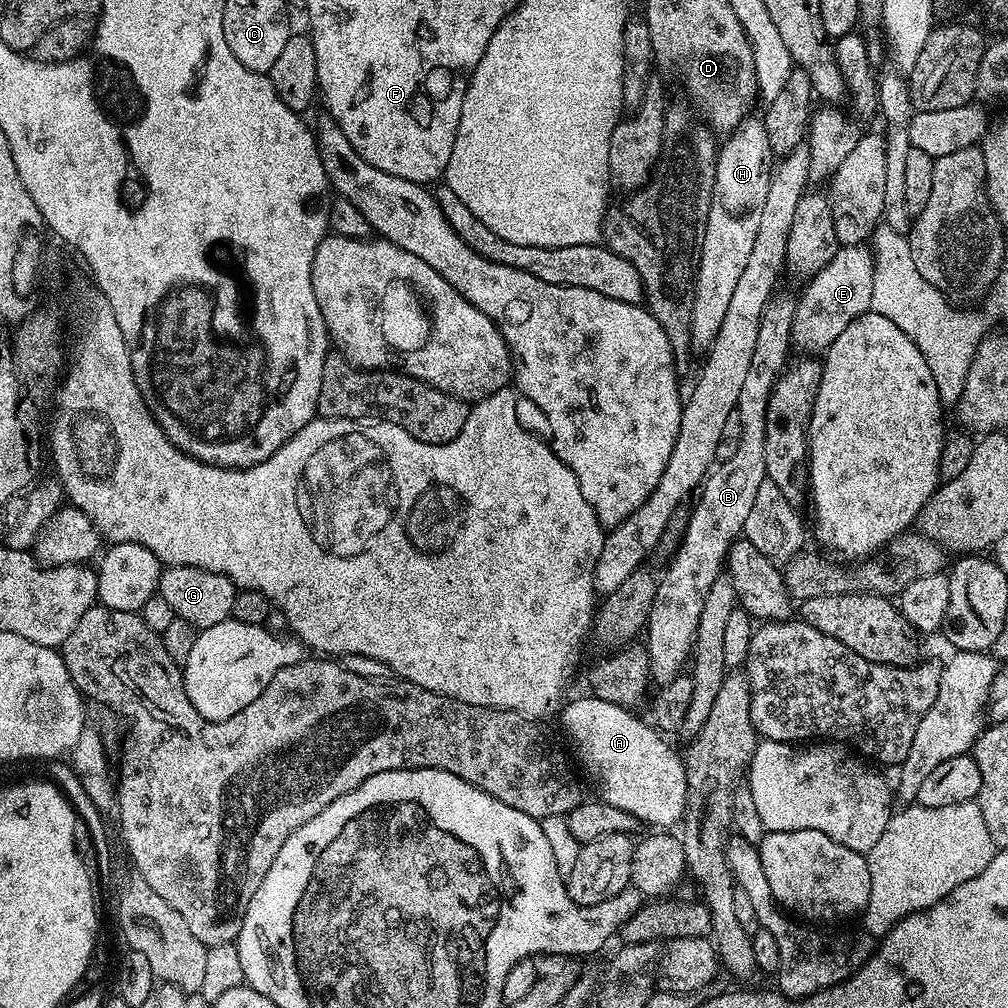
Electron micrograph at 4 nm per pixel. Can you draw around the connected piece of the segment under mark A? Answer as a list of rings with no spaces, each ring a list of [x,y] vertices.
[[[599,694],[587,695],[569,699],[558,717],[565,734],[576,743],[576,752],[600,791],[599,799],[632,814],[644,826],[668,830],[671,824],[679,825],[688,802],[681,753],[676,753],[647,719],[639,720],[635,711],[614,706]]]

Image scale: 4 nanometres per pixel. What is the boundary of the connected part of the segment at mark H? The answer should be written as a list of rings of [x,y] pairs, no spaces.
[[[760,118],[743,120],[719,145],[716,154],[714,190],[710,198],[710,214],[706,218],[706,234],[702,238],[700,265],[697,266],[693,290],[693,316],[690,318],[692,348],[707,350],[718,337],[719,327],[729,309],[734,286],[746,269],[754,238],[766,203],[767,188],[773,173],[768,159],[774,153],[766,138],[764,121]]]

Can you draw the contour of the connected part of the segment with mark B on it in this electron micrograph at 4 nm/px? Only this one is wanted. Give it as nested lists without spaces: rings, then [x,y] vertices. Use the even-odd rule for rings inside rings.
[[[777,291],[769,300],[758,326],[758,340],[747,369],[747,377],[739,391],[735,408],[742,422],[742,438],[738,438],[738,450],[730,458],[719,461],[708,473],[700,497],[688,516],[684,537],[668,564],[668,569],[659,577],[653,605],[650,606],[646,627],[648,649],[648,675],[657,685],[670,682],[685,671],[692,655],[692,643],[696,640],[698,617],[710,586],[725,571],[730,546],[744,531],[744,523],[753,509],[758,486],[766,474],[766,410],[772,388],[789,363],[788,348],[793,347],[792,323],[797,297],[788,292]]]

